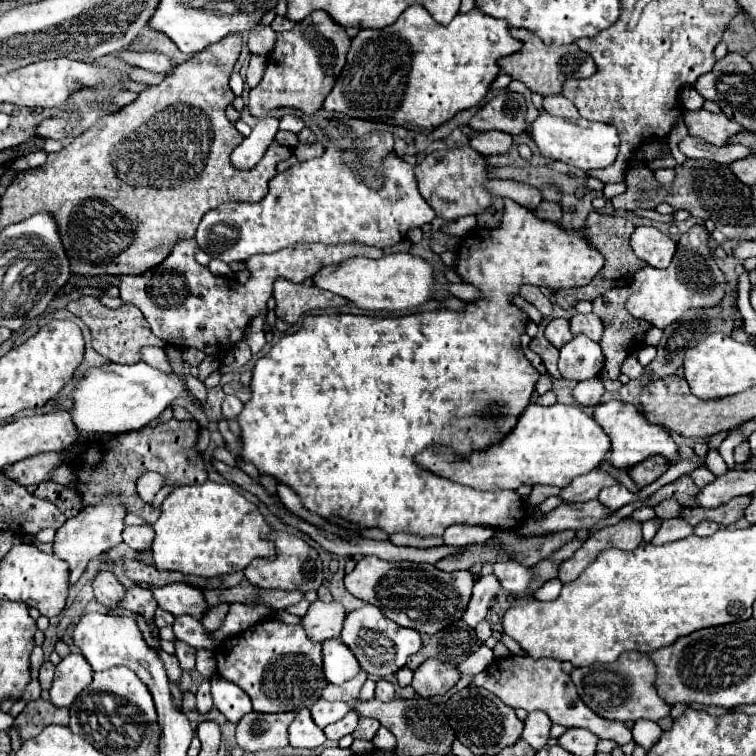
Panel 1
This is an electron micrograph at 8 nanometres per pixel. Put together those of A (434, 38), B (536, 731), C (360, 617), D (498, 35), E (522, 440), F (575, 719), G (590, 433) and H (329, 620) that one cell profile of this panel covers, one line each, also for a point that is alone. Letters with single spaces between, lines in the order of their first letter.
A D
B
C
E G
F
H

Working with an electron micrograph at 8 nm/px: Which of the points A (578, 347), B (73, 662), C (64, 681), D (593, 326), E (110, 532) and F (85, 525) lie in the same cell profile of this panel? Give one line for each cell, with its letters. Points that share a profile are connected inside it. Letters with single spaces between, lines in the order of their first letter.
A
B C
D
E F

